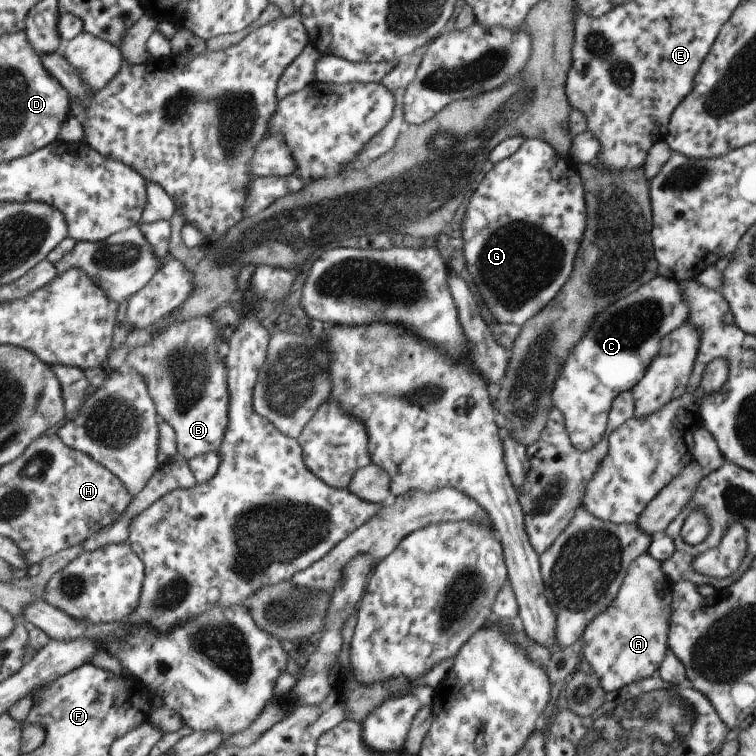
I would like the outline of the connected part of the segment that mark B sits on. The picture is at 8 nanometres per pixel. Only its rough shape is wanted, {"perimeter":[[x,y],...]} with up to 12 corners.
{"perimeter":[[204,315],[131,347],[186,461],[228,426],[228,333]]}

